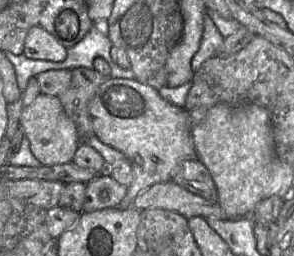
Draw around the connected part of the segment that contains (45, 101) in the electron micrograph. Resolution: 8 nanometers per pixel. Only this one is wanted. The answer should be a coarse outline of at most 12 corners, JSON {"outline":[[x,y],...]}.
{"outline":[[58,97],[24,106],[20,128],[43,166],[71,162],[81,144]]}

